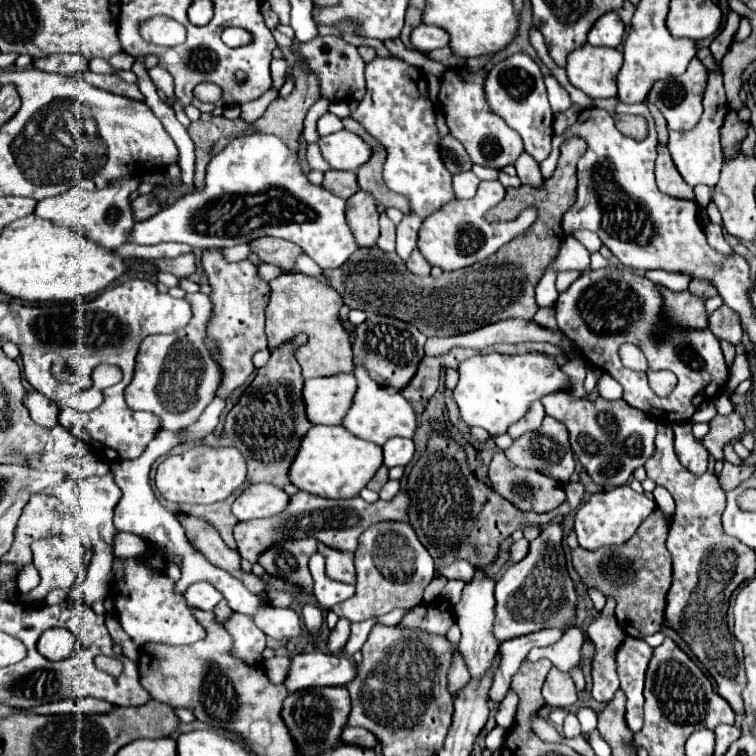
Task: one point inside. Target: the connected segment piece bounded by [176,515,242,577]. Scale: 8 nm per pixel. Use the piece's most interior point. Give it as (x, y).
(202, 535)

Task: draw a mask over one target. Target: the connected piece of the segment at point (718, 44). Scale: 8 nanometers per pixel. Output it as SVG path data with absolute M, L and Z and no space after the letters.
M728 11L726 23L724 23L722 31L720 31L720 33L714 37L714 41L710 43L710 51L714 53L714 57L716 57L718 61L724 57L726 49L730 47L732 37L734 37L734 33L736 33L736 29L738 29L738 23L740 23L740 15L734 13L734 11Z

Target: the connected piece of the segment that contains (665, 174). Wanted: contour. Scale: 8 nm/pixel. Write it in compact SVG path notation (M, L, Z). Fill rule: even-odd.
M658 145L658 159L656 159L656 183L658 189L670 197L694 199L692 187L686 185L666 149L666 145Z

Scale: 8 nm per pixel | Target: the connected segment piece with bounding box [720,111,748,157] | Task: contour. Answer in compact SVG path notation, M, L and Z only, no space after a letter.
M728 111L728 115L724 117L724 125L720 129L720 137L722 137L722 149L728 157L732 157L736 153L738 143L746 137L746 125L748 123L740 123L736 119L734 111Z

